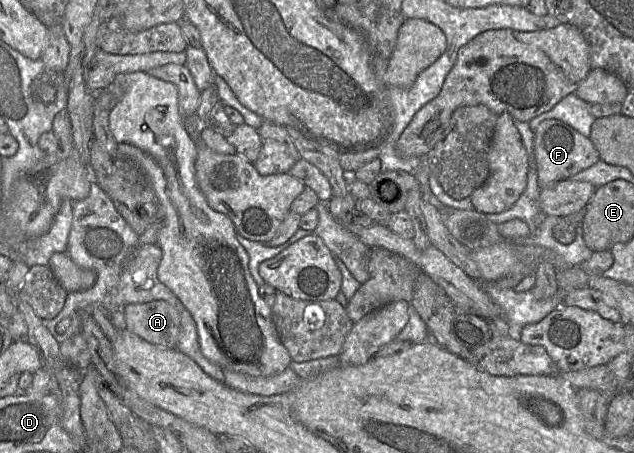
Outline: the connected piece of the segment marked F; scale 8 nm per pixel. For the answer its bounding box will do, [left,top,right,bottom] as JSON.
[534,119,601,190]

